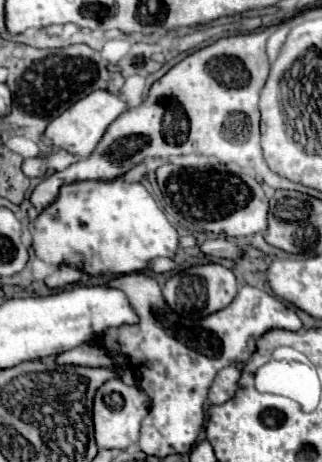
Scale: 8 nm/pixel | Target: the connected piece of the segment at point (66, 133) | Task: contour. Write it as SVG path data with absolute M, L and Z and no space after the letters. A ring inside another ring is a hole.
M96 90L96 92L92 92L90 96L78 100L76 104L72 104L72 106L70 106L66 112L62 112L56 120L52 120L52 122L48 124L44 136L50 138L56 148L62 148L62 150L70 152L70 154L76 156L76 158L84 158L84 156L88 156L88 154L96 148L96 144L98 144L98 140L102 138L102 134L106 132L106 128L108 128L126 108L128 108L128 106L126 106L126 102L120 100L120 96L110 94L110 92L106 92L106 90Z

